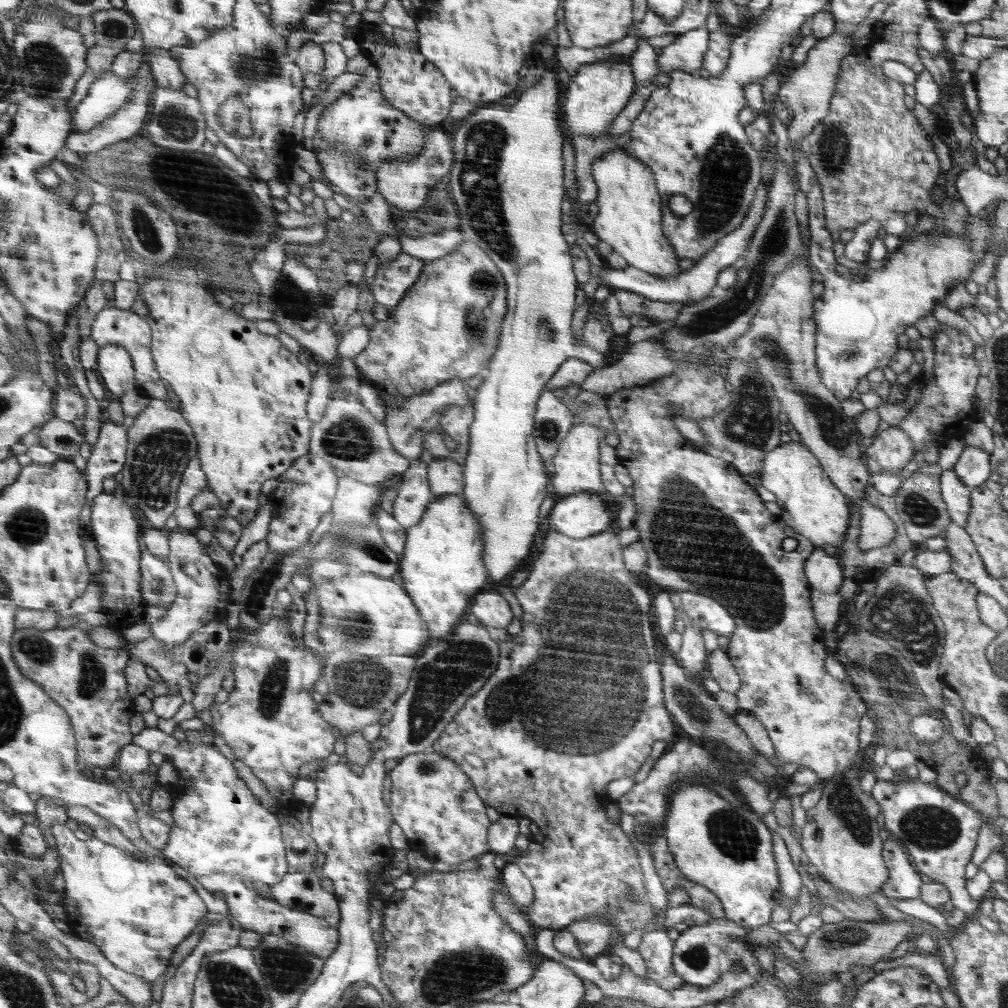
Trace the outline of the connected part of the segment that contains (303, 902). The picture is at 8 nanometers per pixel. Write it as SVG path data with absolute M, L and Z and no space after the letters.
M289 872L279 883L269 885L271 898L282 906L298 909L326 920L335 926L340 912L337 898L320 886L317 872Z

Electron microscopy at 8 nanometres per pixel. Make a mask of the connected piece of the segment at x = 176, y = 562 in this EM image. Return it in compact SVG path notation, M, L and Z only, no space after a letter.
M177 528L170 531L171 553L168 561L178 585L178 599L169 609L168 615L152 624L153 636L162 640L168 648L176 650L190 636L198 632L210 622L225 617L232 600L232 584L230 572L225 571L217 562L212 560L206 546L198 540L195 532Z

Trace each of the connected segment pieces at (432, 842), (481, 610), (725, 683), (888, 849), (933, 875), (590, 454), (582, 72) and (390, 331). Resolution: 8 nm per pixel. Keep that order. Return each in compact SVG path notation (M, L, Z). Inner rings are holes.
M431 751L412 753L401 758L401 761L390 771L390 804L396 824L402 828L408 841L408 848L419 850L429 859L442 860L452 866L488 853L490 822L486 818L486 804L478 795L474 782L455 763L441 754Z
M489 588L476 596L472 604L472 615L480 619L480 624L492 628L505 628L512 622L512 610L508 602L496 590Z
M720 648L709 652L707 659L707 671L717 681L720 688L726 692L736 694L742 686L739 673L732 664L731 657Z
M889 837L884 841L883 855L890 873L890 879L882 888L886 898L895 900L919 898L922 884L920 874L908 862L904 848L892 842L892 837Z
M878 779L872 787L872 796L883 808L886 830L908 849L916 868L932 881L946 885L950 907L975 917L980 902L966 892L964 868L977 845L982 826L980 810L940 789L934 782L924 783L920 780L891 782Z
M581 422L572 427L570 434L560 443L559 454L556 459L550 461L554 466L551 484L556 499L564 499L580 493L590 495L606 494L602 478L600 478L600 470L598 470L598 466L600 466L598 464L598 440L600 440L600 436L602 436L602 432L598 430L598 426Z
M630 61L584 64L564 90L564 123L572 134L604 136L634 95L637 80Z
M466 240L460 242L450 254L440 259L426 261L420 276L404 297L389 311L387 320L374 323L369 343L353 361L364 381L374 386L382 404L400 411L404 398L412 398L432 390L448 380L467 381L485 373L494 358L502 334L503 320L507 314L507 283L495 262L479 245Z

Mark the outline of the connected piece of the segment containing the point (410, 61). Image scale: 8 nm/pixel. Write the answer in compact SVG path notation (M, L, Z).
M359 17L352 20L352 28L360 34L358 44L361 53L370 61L377 70L380 70L380 84L383 84L384 96L396 108L403 109L403 112L413 120L418 120L422 125L430 128L440 126L440 122L451 112L452 106L452 85L440 72L439 68L419 51L404 52L388 40L380 32L380 29L372 23L364 22Z

